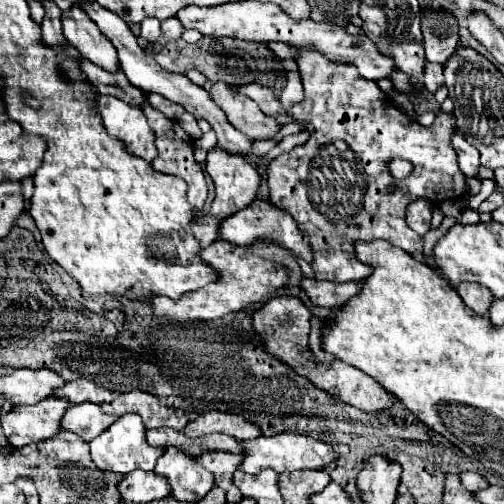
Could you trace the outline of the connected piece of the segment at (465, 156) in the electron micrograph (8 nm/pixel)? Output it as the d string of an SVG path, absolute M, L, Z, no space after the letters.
M460 132L456 134L456 140L454 140L454 150L458 154L458 162L460 162L460 170L464 172L464 176L468 178L478 178L478 168L480 168L480 162L478 162L478 150L468 144Z

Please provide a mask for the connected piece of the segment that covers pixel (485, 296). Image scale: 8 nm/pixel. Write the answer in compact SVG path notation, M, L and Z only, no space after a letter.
M462 282L456 286L458 296L464 300L464 304L478 312L478 314L486 314L486 310L490 308L490 302L494 300L494 296L490 294L490 290L486 290L480 284L472 284L472 282Z

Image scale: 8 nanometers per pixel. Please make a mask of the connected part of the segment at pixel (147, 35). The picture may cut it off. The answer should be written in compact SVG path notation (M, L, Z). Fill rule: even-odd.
M144 18L142 20L142 32L140 32L140 38L144 42L158 42L160 38L160 20L154 20L154 18Z

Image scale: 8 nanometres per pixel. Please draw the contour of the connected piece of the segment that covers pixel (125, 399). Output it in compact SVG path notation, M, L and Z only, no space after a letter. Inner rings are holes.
M134 389L127 393L120 394L113 402L102 406L109 415L121 417L126 412L138 412L148 428L160 428L160 426L170 426L174 430L184 430L186 424L190 422L188 410L176 410L162 406L156 396L148 392Z

